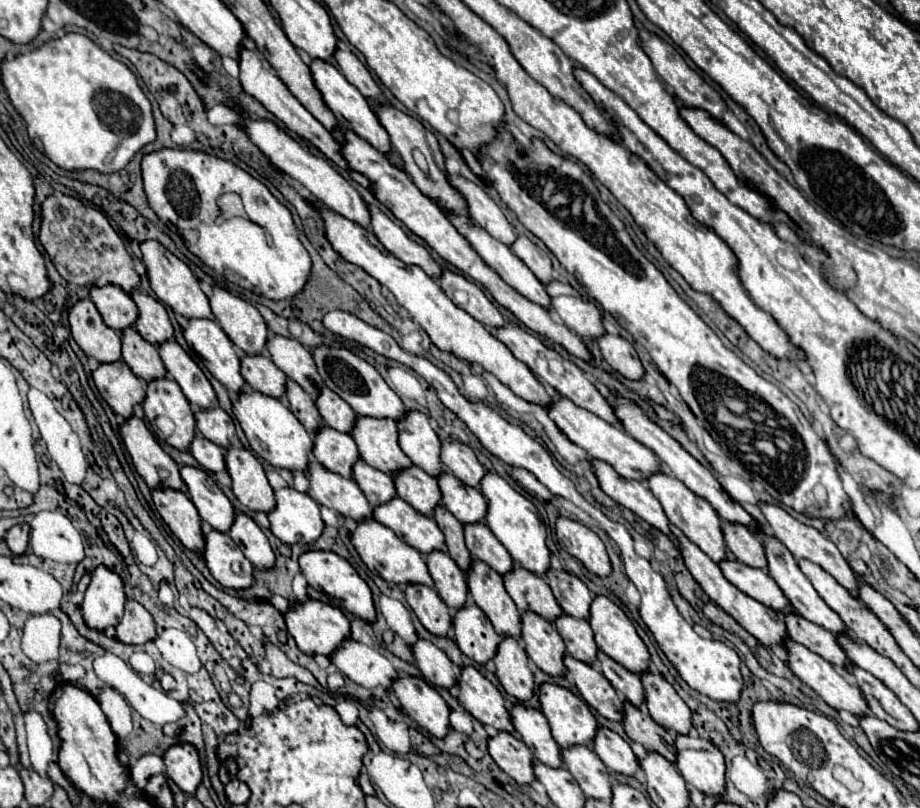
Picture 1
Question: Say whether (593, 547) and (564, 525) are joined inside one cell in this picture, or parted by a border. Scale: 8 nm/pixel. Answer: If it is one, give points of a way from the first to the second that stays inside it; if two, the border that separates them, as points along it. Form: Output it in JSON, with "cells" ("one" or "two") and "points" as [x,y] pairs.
{"cells":"one","points":[[581,531]]}

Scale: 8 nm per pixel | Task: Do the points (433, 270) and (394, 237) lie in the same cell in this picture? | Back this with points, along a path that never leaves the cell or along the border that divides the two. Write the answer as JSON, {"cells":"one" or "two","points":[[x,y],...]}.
{"cells":"one","points":[[414,251]]}

